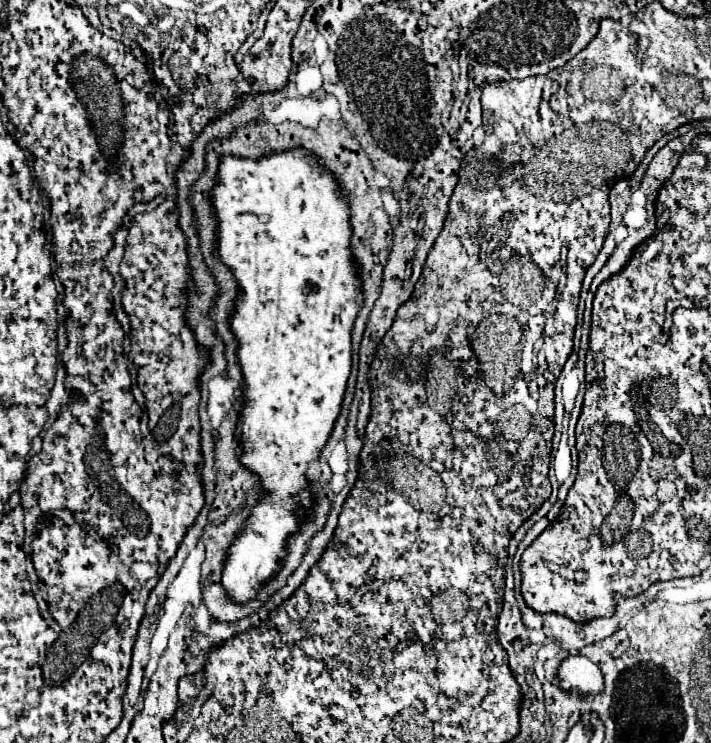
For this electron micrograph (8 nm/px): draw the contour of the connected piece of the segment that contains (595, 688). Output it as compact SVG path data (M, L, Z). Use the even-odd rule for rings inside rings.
M581 655L567 657L559 667L561 687L581 695L595 695L603 689L603 675L599 667Z

